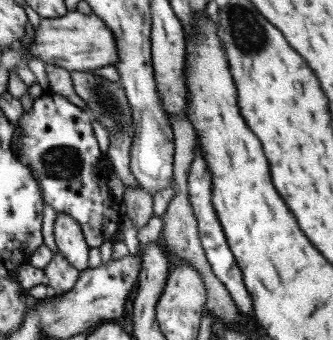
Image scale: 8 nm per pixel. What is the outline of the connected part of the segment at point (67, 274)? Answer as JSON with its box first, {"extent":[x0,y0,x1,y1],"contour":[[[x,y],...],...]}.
{"extent":[43,250,81,296],"contour":[[[59,250],[43,268],[47,286],[54,291],[54,296],[64,296],[74,289],[81,277],[81,271],[70,263]]]}

